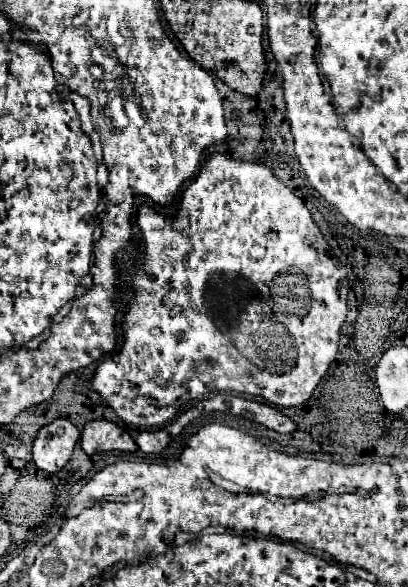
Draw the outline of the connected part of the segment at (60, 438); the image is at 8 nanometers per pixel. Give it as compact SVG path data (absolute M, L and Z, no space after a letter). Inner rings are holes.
M54 420L44 426L34 440L34 464L44 472L58 472L70 460L78 438L80 432L70 420Z

